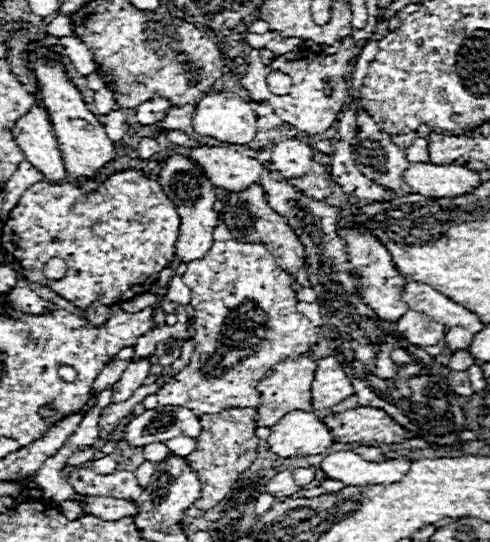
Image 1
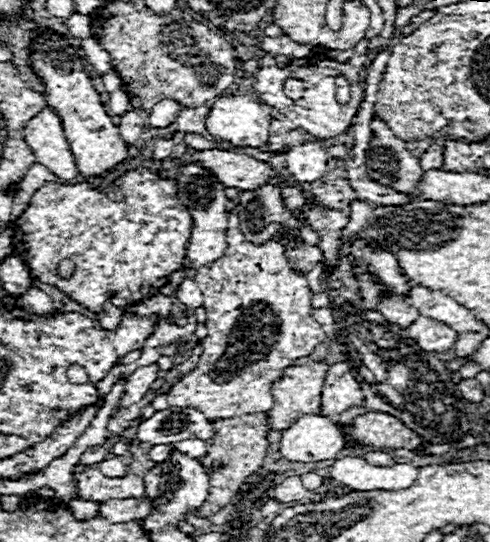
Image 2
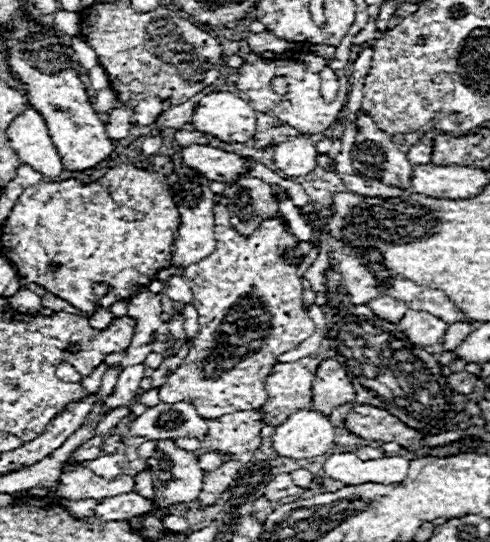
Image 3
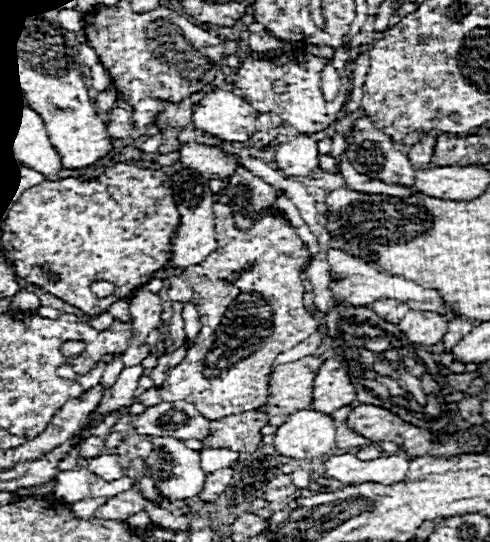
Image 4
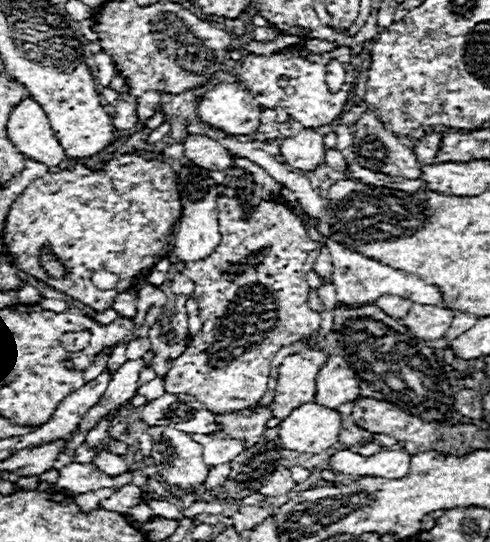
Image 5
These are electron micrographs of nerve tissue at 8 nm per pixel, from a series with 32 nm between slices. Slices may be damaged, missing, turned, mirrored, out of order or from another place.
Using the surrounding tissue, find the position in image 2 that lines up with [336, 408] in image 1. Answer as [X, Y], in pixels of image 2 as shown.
[345, 413]

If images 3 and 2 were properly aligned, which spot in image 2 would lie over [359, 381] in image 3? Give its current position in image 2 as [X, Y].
[369, 387]

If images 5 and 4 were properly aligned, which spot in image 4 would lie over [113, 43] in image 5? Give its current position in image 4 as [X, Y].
[108, 50]

